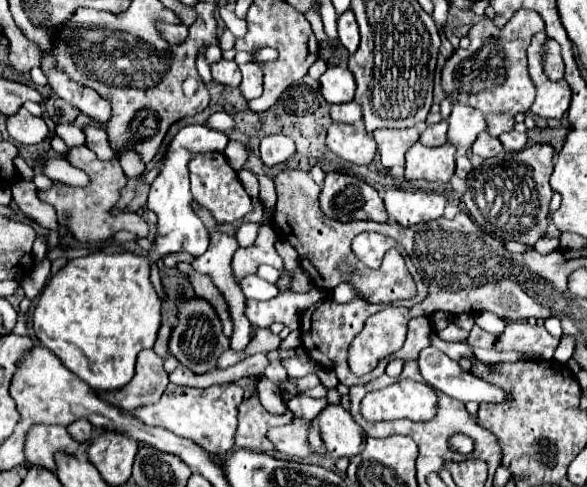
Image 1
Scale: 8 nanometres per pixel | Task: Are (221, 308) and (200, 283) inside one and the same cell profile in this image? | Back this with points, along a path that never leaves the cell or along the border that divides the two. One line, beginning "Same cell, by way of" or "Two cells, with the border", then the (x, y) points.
Same cell, by way of (213, 295)

